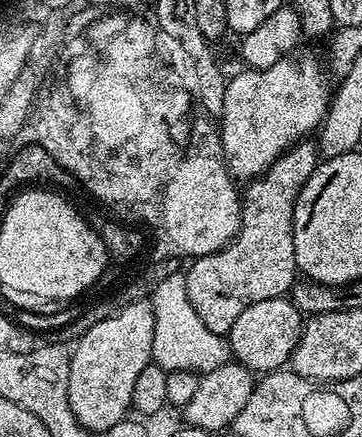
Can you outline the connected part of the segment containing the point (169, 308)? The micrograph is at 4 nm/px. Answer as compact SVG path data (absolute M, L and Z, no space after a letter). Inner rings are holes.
M183 272L170 275L162 281L150 300L156 314L152 358L157 366L168 373L176 370L205 373L229 362L229 346L220 332L206 326L201 315L195 311Z

